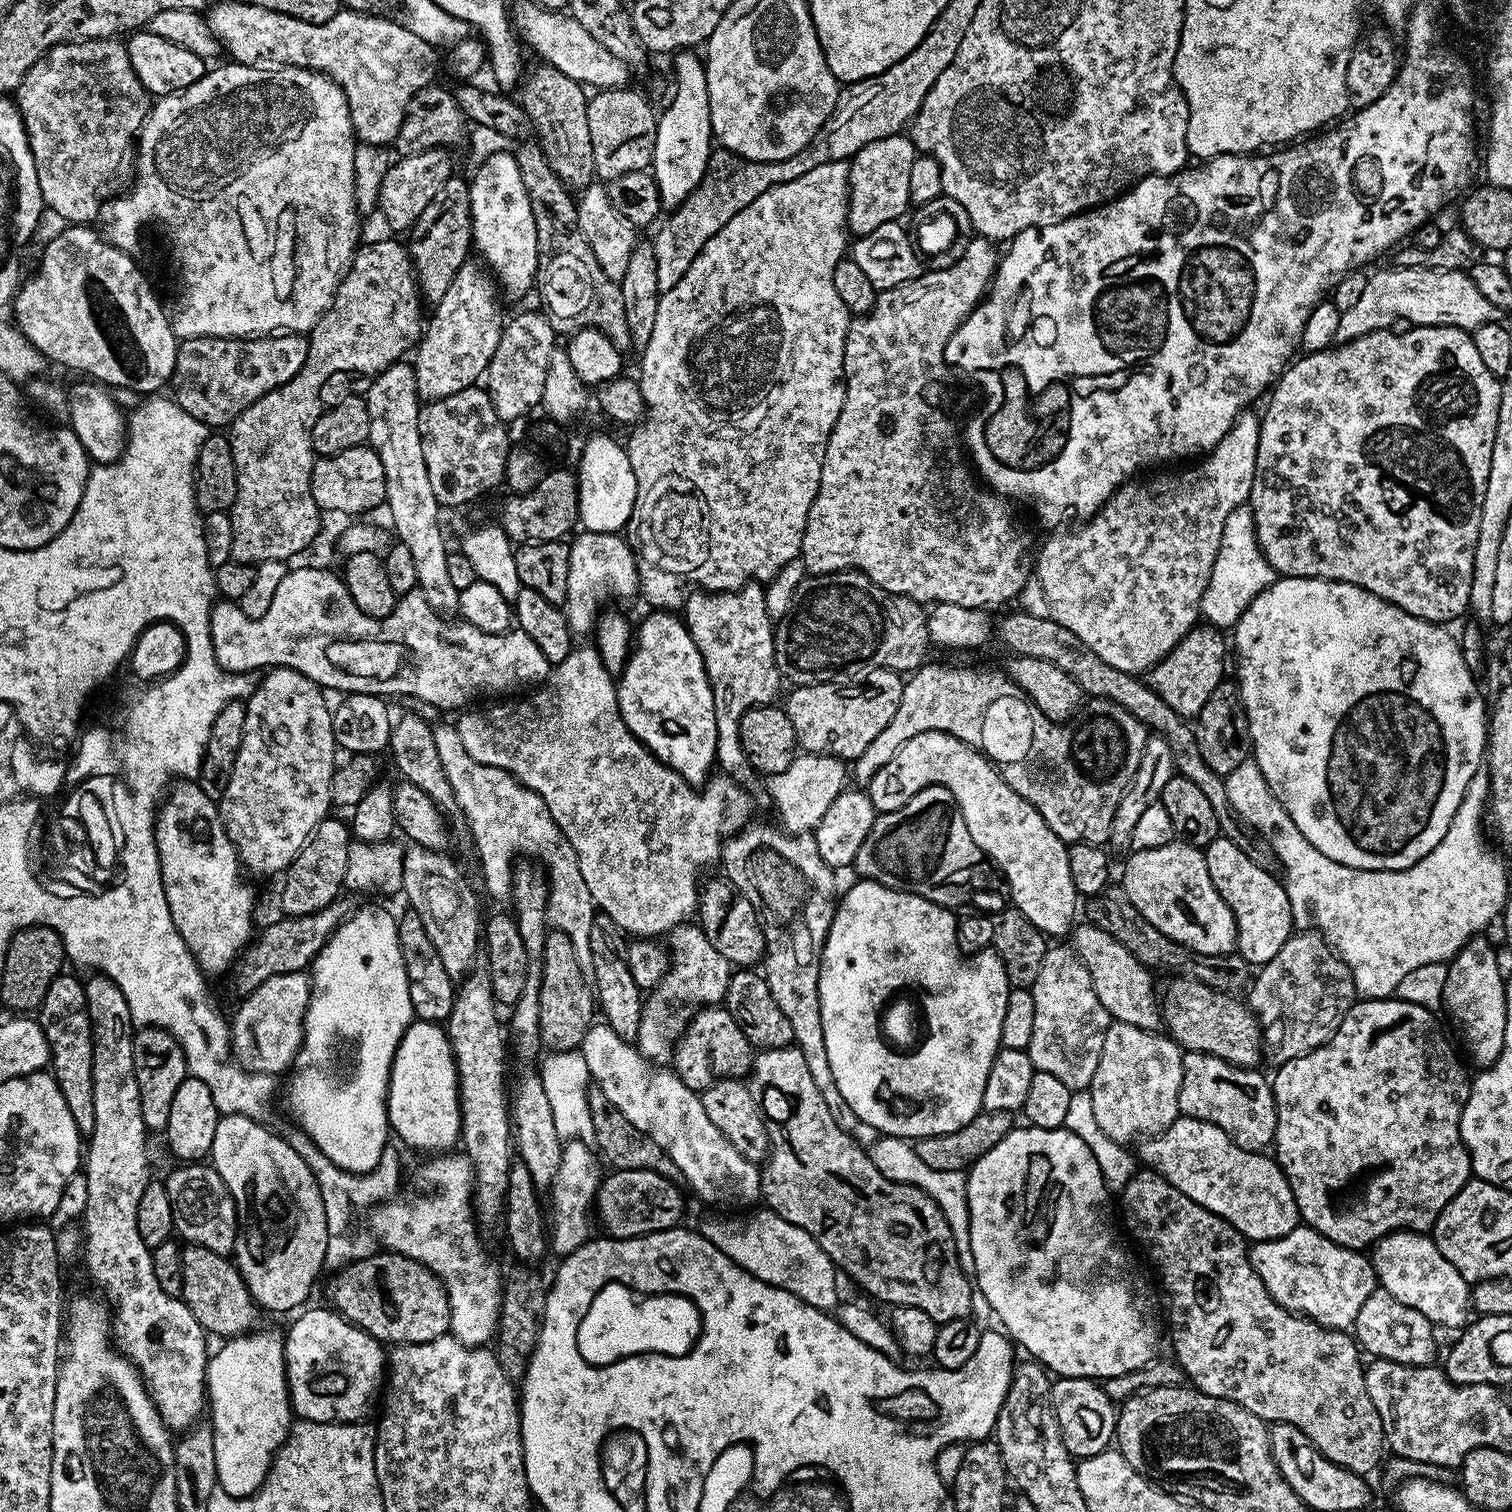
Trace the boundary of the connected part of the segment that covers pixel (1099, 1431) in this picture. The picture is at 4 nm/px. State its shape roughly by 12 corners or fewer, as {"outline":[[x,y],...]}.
{"outline":[[1057,1379],[1052,1405],[1073,1458],[1113,1443],[1118,1408],[1095,1379]]}

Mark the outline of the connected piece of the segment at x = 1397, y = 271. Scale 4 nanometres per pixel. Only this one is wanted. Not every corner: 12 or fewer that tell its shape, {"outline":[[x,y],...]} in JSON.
{"outline":[[1389,266],[1336,340],[1416,326],[1475,330],[1498,309],[1467,271]]}

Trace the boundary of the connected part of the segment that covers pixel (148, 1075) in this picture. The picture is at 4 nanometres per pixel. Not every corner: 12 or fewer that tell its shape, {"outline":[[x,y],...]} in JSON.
{"outline":[[164,1028],[134,1035],[142,1122],[163,1133],[186,1054]]}

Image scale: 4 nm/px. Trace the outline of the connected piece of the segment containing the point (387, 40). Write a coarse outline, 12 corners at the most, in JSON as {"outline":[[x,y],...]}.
{"outline":[[213,3],[233,61],[309,68],[346,94],[361,144],[388,146],[439,51],[403,23],[325,24]]}

